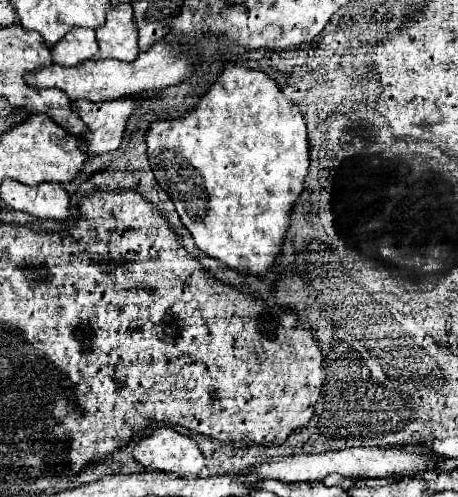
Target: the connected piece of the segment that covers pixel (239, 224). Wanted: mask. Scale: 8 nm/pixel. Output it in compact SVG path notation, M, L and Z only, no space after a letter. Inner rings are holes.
M227 63L221 71L221 75L217 77L215 83L209 85L209 89L203 93L203 97L199 99L199 103L181 119L161 119L161 121L153 121L147 129L147 157L149 157L149 165L155 169L155 179L161 185L161 189L171 197L171 201L175 203L175 209L183 221L183 225L189 229L189 233L195 239L195 245L223 261L225 265L229 265L231 269L237 271L249 271L255 275L263 275L267 273L275 261L275 257L279 255L279 247L283 243L283 235L289 227L289 215L291 215L291 207L295 203L295 199L299 197L299 193L303 191L303 179L307 175L309 169L309 143L307 143L307 131L305 131L305 119L299 111L299 107L295 103L291 103L283 91L279 89L279 85L263 71L257 69L249 69L245 65L235 65L235 63Z

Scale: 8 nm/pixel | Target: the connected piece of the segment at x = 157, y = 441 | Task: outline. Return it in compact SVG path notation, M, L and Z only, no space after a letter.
M169 427L141 439L133 449L133 459L149 471L167 471L183 477L195 477L205 465L197 443Z

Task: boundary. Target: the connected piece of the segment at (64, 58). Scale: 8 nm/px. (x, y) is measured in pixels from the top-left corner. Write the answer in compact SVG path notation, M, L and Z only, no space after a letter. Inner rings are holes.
M75 27L71 29L63 39L59 39L59 43L55 43L55 47L51 49L53 55L53 63L71 67L71 65L79 65L87 59L91 59L97 53L97 41L95 41L95 31L93 29L83 29L83 27Z

